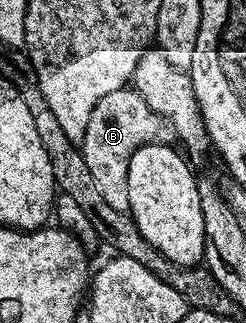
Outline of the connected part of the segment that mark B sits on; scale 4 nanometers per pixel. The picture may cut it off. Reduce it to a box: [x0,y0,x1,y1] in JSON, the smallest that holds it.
[82,87,176,212]

